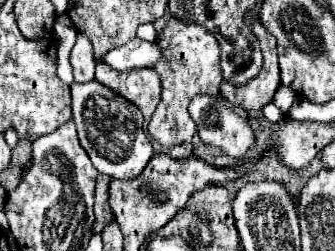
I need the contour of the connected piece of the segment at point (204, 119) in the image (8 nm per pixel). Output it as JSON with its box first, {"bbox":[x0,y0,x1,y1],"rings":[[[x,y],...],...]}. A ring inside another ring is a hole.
{"bbox":[190,94,256,162],"rings":[[[200,94],[190,102],[190,116],[194,118],[198,134],[206,144],[218,146],[230,158],[244,162],[256,142],[244,118],[228,110],[220,98],[210,98],[206,94]]]}

